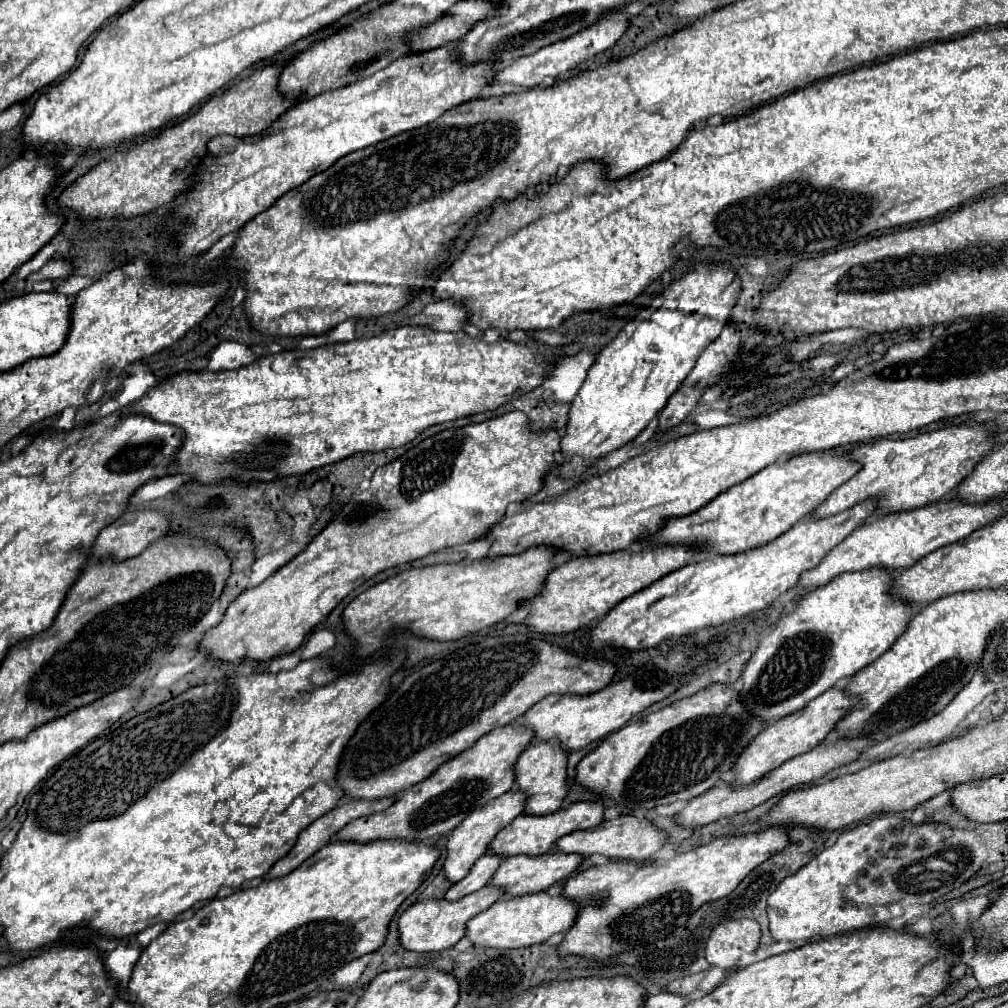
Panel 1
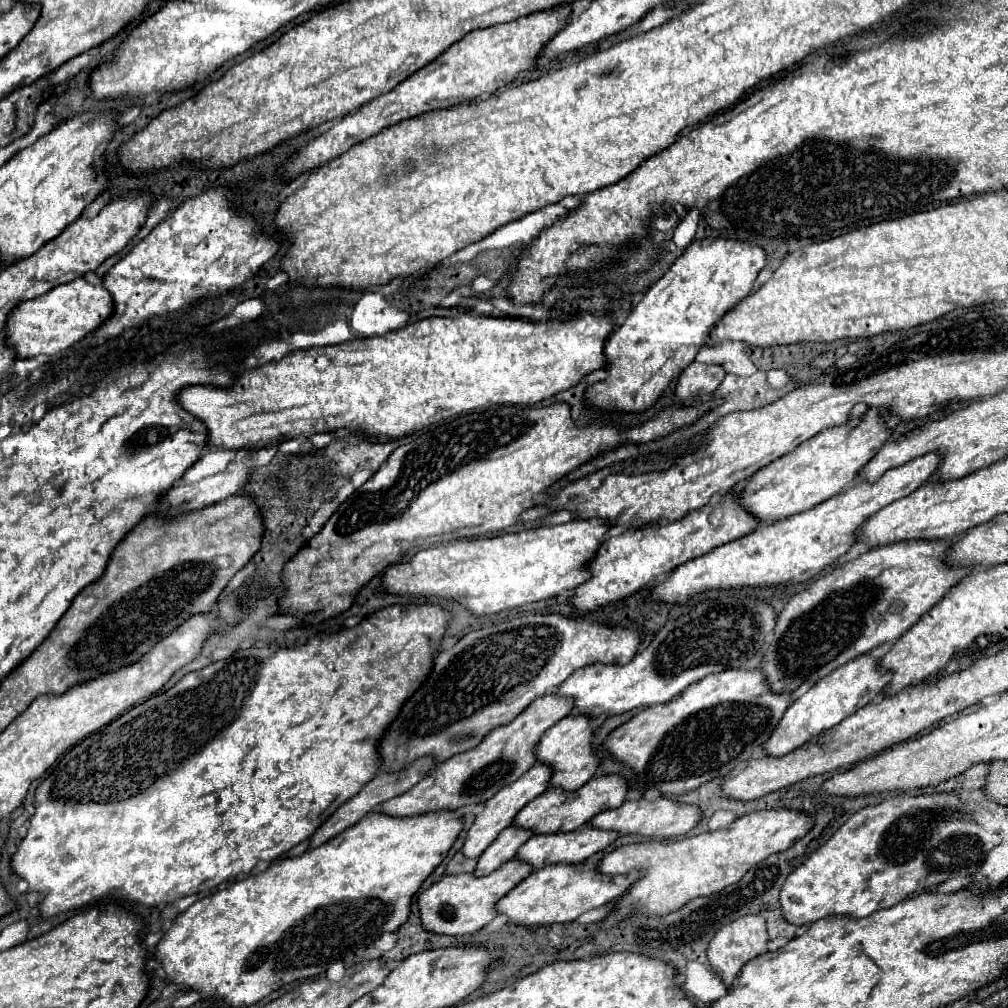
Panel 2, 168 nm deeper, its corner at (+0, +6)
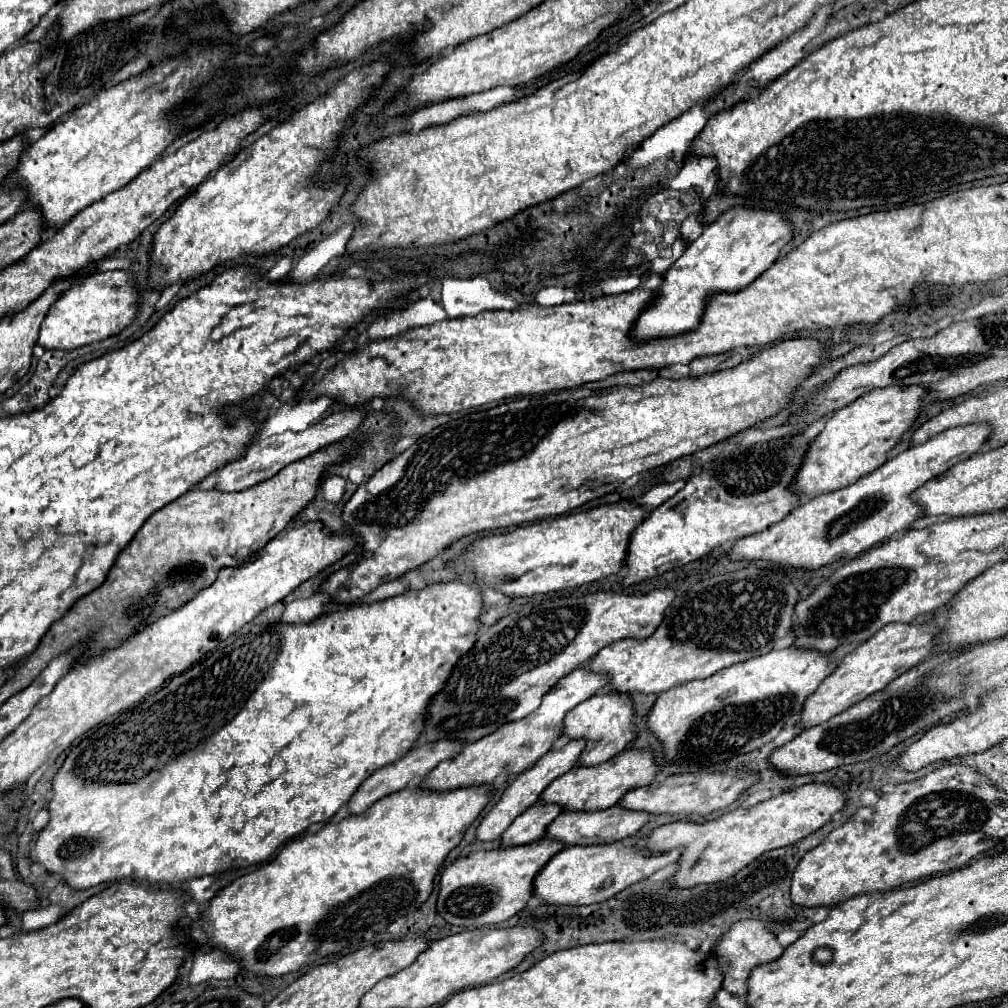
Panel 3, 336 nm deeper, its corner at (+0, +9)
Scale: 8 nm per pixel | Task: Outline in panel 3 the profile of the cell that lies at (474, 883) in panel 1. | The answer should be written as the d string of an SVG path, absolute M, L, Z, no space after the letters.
M536 803L536 805L528 807L502 833L502 837L500 837L500 849L524 845L524 843L534 843L536 839L540 839L544 835L546 827L560 813L562 813L562 809L558 805L542 805L542 803Z

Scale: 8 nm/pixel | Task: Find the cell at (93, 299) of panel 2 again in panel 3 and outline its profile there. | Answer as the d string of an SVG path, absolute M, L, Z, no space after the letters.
M106 271L78 279L66 289L56 303L48 309L38 345L44 349L76 349L88 343L102 341L110 335L120 333L132 323L138 311L138 297L134 295L134 281L128 271Z

